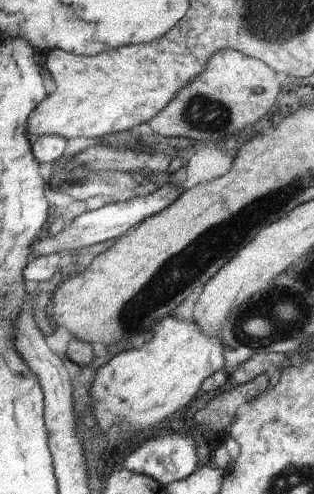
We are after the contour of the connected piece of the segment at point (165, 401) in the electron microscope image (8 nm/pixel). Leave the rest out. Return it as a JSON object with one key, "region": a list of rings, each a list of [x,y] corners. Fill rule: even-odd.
{"region":[[[169,315],[157,323],[153,332],[155,335],[151,341],[145,342],[140,349],[125,350],[113,356],[98,369],[93,379],[90,389],[92,398],[90,407],[95,421],[111,443],[115,443],[118,439],[119,441],[127,439],[133,436],[135,431],[150,425],[154,426],[168,415],[183,409],[189,401],[197,397],[203,380],[219,370],[224,370],[225,358],[223,358],[221,338],[203,334],[199,324],[193,318],[181,320]]]}

